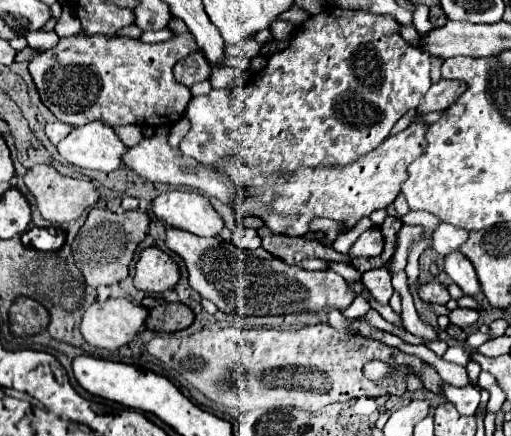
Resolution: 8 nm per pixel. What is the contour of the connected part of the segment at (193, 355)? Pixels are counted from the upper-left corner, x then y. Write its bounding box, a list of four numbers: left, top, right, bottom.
[146,324,444,412]

